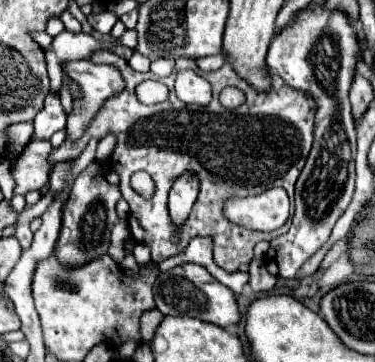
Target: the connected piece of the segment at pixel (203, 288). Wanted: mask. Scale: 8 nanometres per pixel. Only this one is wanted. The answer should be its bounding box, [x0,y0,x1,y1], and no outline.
[155,263,241,327]

